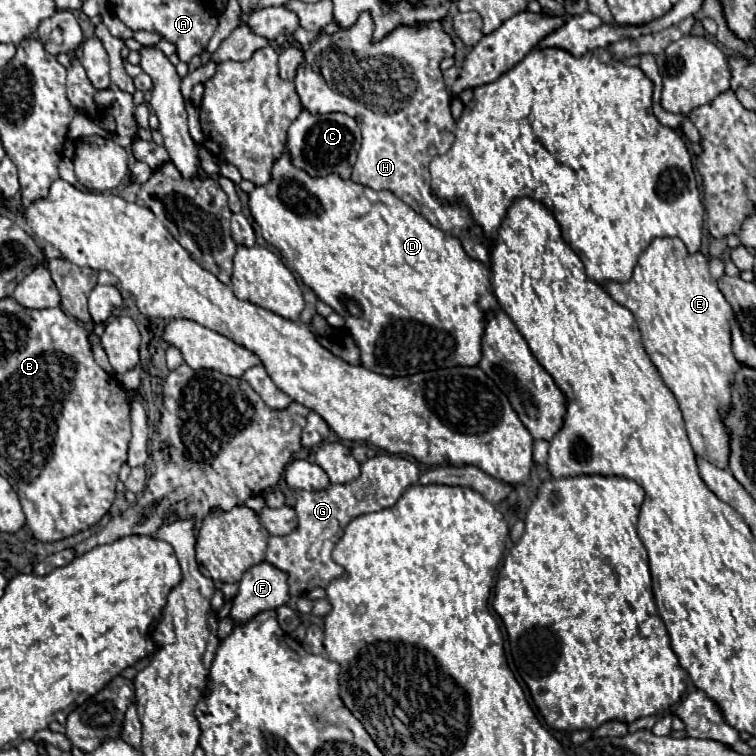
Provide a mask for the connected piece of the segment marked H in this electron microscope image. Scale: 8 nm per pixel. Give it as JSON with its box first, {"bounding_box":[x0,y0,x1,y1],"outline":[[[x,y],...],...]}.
{"bounding_box":[294,13,472,237],"outline":[[[362,13],[354,27],[340,29],[334,35],[324,35],[308,45],[304,51],[304,65],[298,69],[294,85],[304,109],[314,115],[340,111],[354,117],[362,129],[362,147],[352,171],[352,181],[370,189],[392,191],[400,201],[410,205],[416,213],[428,219],[430,225],[440,231],[460,237],[464,229],[472,225],[470,213],[458,205],[444,205],[430,191],[428,165],[432,157],[444,155],[454,143],[456,123],[450,115],[450,93],[442,81],[440,61],[454,55],[454,43],[444,33],[440,23],[418,23],[416,27],[396,27],[380,43],[372,43],[372,17]]]}

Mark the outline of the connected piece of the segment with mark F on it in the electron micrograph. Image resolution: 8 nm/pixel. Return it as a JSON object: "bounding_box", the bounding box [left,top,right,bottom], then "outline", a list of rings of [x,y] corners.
{"bounding_box":[230,563,288,625],"outline":[[[260,563],[248,569],[240,581],[240,589],[232,599],[230,619],[234,625],[242,625],[248,619],[256,617],[260,611],[276,609],[288,603],[288,575],[284,571],[276,571],[276,567],[268,567],[268,563]]]}

